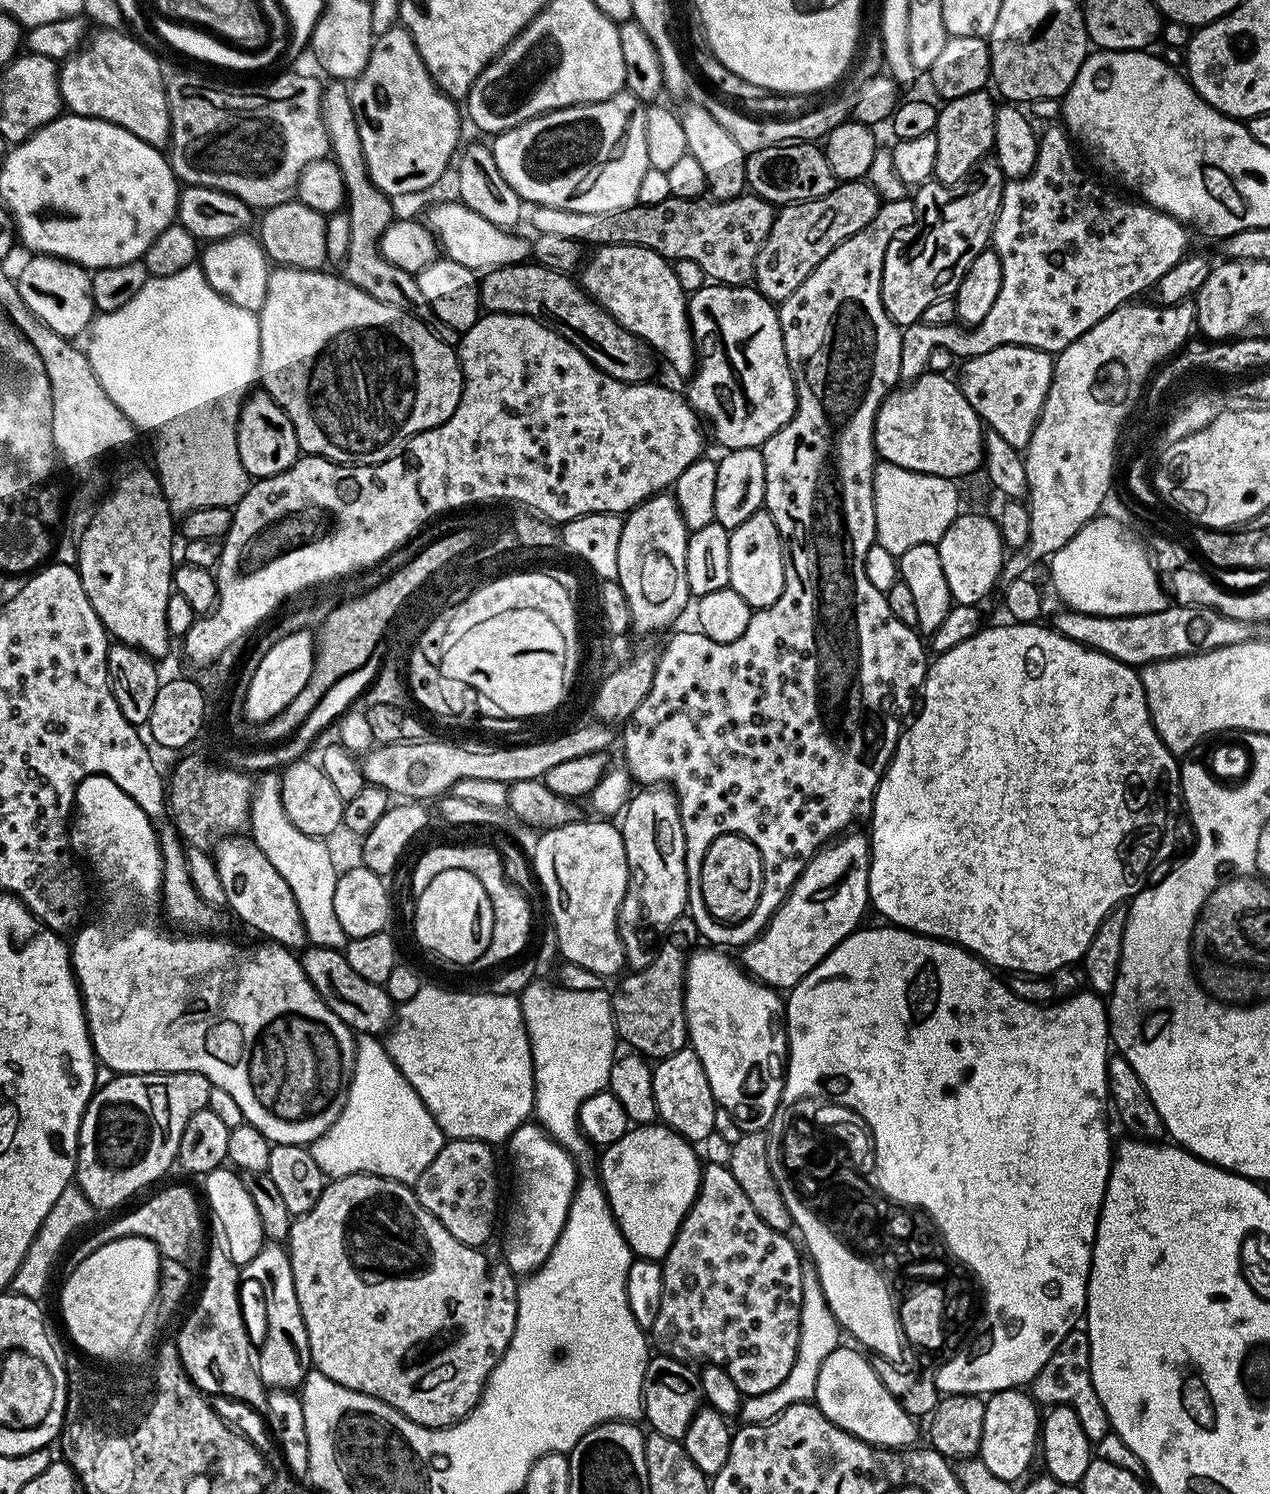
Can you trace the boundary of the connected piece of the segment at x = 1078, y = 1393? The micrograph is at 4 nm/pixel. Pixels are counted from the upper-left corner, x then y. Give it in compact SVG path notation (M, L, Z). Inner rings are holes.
M1074 1330L1066 1334L1066 1338L1050 1354L1046 1366L1038 1370L1030 1385L1030 1395L1037 1405L1055 1406L1065 1404L1074 1414L1078 1414L1078 1422L1082 1422L1082 1430L1086 1430L1086 1438L1098 1441L1106 1438L1110 1430L1106 1406L1102 1406L1102 1398L1098 1398L1098 1390L1094 1390L1092 1371L1090 1370L1090 1342L1087 1331Z

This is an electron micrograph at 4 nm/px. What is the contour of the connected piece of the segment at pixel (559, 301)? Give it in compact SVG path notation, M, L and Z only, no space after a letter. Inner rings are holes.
M535 262L492 268L483 273L479 281L480 302L488 312L518 314L540 320L546 327L560 333L560 336L566 338L575 348L582 350L582 354L586 354L588 361L598 370L610 374L610 378L618 378L627 384L649 383L655 377L652 375L656 372L656 360L658 364L657 353L642 337L635 336L633 332L623 328L598 301L593 300L583 287L577 281L575 284L572 279L569 273L555 272L552 268Z

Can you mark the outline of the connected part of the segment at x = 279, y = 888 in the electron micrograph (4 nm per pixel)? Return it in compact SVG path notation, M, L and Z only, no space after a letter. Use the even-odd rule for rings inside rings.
M244 834L223 837L215 845L215 852L216 876L220 879L220 888L233 914L254 931L261 932L264 935L261 937L269 941L289 950L303 949L309 939L302 914L298 914L298 902L294 902L294 890L290 890L290 886L286 886L286 878L282 878L282 874L270 866L270 858L266 858L256 843Z

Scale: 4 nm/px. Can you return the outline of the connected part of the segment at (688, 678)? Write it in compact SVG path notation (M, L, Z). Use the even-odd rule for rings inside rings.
M905 198L902 200L883 201L878 210L878 214L874 214L870 226L858 230L858 234L854 234L850 238L846 238L842 241L842 243L837 246L836 249L829 254L811 274L809 274L806 278L806 282L802 282L802 286L798 286L798 290L794 290L794 294L790 294L790 298L786 298L779 305L778 311L780 313L780 325L782 326L784 349L786 350L786 358L788 359L788 365L792 371L792 377L796 383L796 412L792 415L792 420L786 422L786 426L782 426L782 430L778 430L766 441L765 444L762 445L762 451L764 454L764 465L766 466L766 494L764 495L764 508L774 518L774 522L780 531L780 539L784 541L787 555L790 557L790 563L784 570L784 589L778 598L778 602L774 602L774 606L770 606L769 608L758 608L753 611L752 617L750 618L750 626L746 626L746 634L742 634L742 638L734 638L734 642L726 642L725 644L722 642L714 642L714 638L706 638L706 634L699 630L693 630L693 632L673 631L671 633L673 636L669 638L668 645L665 646L662 652L659 651L653 685L650 687L650 692L646 694L646 698L642 700L641 705L634 710L632 716L629 717L623 725L625 760L623 760L623 763L626 765L628 773L632 776L633 781L640 786L671 785L676 793L676 798L680 806L680 817L682 818L682 830L684 831L684 837L686 838L686 870L688 871L688 907L686 912L695 922L697 933L699 933L701 937L704 935L705 938L708 939L705 941L712 946L727 946L729 949L737 947L736 949L739 949L741 946L749 944L751 940L756 939L756 937L763 932L765 926L768 925L770 918L780 909L782 902L788 896L788 891L794 887L797 878L802 874L802 870L806 870L806 866L815 858L816 853L819 852L825 844L835 841L845 830L851 829L853 827L852 820L860 820L863 816L864 819L871 817L872 803L876 797L876 791L880 785L880 779L884 776L885 770L888 769L888 763L896 753L896 743L900 741L900 733L902 731L902 723L900 724L900 719L903 718L904 711L906 711L912 704L912 691L914 691L915 688L917 691L917 689L923 685L924 677L928 675L930 660L929 657L924 657L924 648L926 652L925 641L923 644L923 642L919 640L921 637L918 635L916 628L908 628L902 622L898 622L898 618L894 618L894 614L890 614L887 595L878 590L874 590L874 585L870 582L870 578L866 578L866 550L870 550L870 546L876 543L876 515L874 514L872 469L876 467L878 457L876 455L876 443L874 442L874 422L876 421L876 415L880 409L880 403L887 398L889 392L897 387L898 381L900 380L901 329L892 319L890 319L890 317L888 317L886 310L884 309L882 294L880 293L880 287L882 286L882 270L884 269L884 259L886 258L886 250L890 246L890 242L895 240L899 232L904 231L906 228L911 228L915 222L916 205L911 199Z

